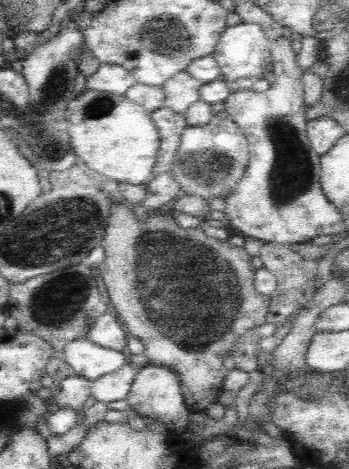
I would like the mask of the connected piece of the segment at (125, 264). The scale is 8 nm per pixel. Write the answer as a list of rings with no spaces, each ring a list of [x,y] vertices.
[[[116,202],[111,206],[110,214],[107,218],[105,235],[99,244],[105,250],[106,258],[97,268],[100,270],[102,279],[110,297],[110,303],[118,312],[118,320],[124,327],[128,336],[140,338],[144,345],[144,354],[147,356],[150,364],[156,364],[159,367],[170,368],[178,373],[180,379],[180,388],[186,403],[186,406],[194,412],[205,411],[214,403],[218,403],[218,398],[223,388],[223,382],[226,375],[236,369],[235,361],[232,360],[230,352],[234,350],[236,338],[244,334],[250,328],[256,328],[265,323],[267,312],[270,306],[270,297],[260,294],[255,287],[254,278],[257,269],[252,265],[251,256],[243,249],[230,245],[226,238],[208,236],[200,227],[184,229],[177,224],[174,214],[168,213],[164,216],[150,215],[144,221],[136,218],[132,208],[124,203]]]

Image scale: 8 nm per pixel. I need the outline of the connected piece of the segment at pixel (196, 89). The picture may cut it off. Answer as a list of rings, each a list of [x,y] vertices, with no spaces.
[[[188,71],[177,72],[161,86],[165,92],[163,106],[184,115],[188,107],[200,100],[202,82],[196,80]]]

